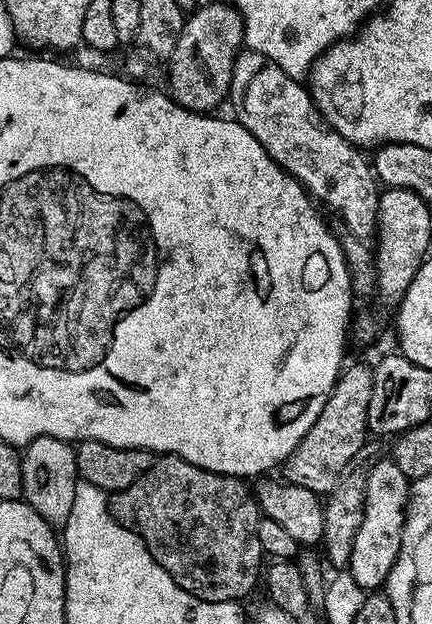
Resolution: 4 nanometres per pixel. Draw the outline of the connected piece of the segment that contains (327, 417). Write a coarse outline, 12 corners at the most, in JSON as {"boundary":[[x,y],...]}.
{"boundary":[[343,367],[285,479],[328,494],[368,442],[374,368]]}

